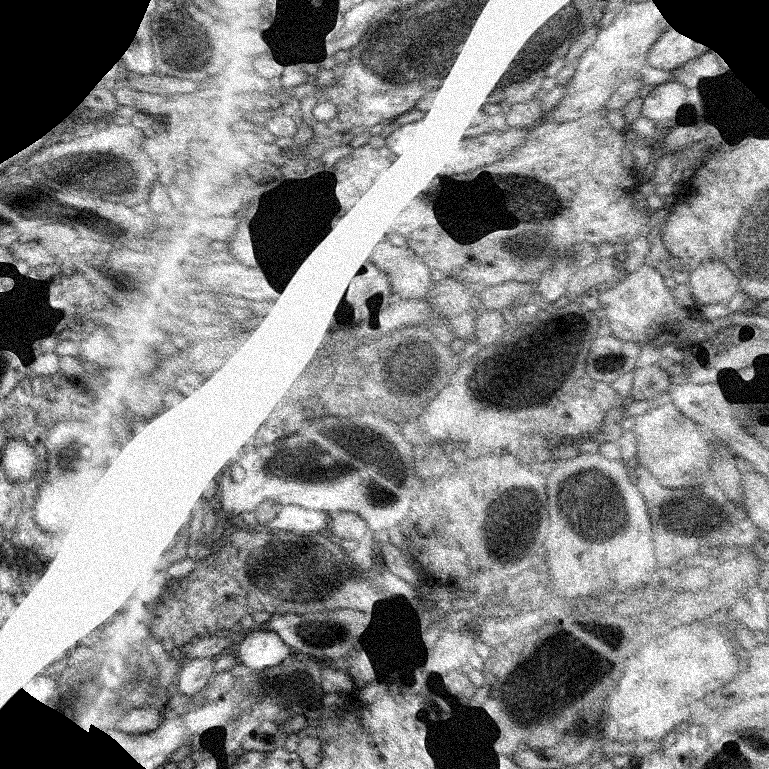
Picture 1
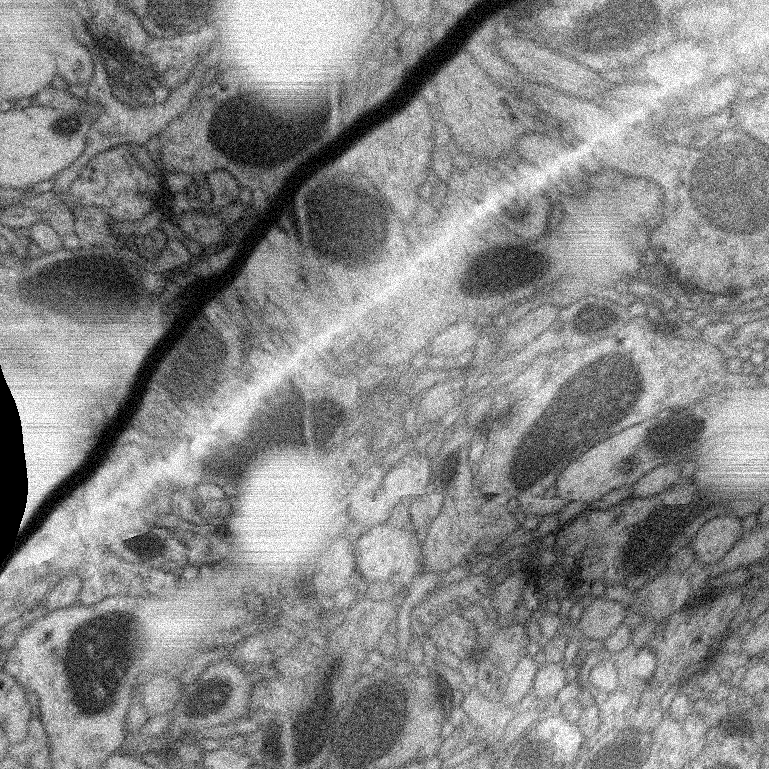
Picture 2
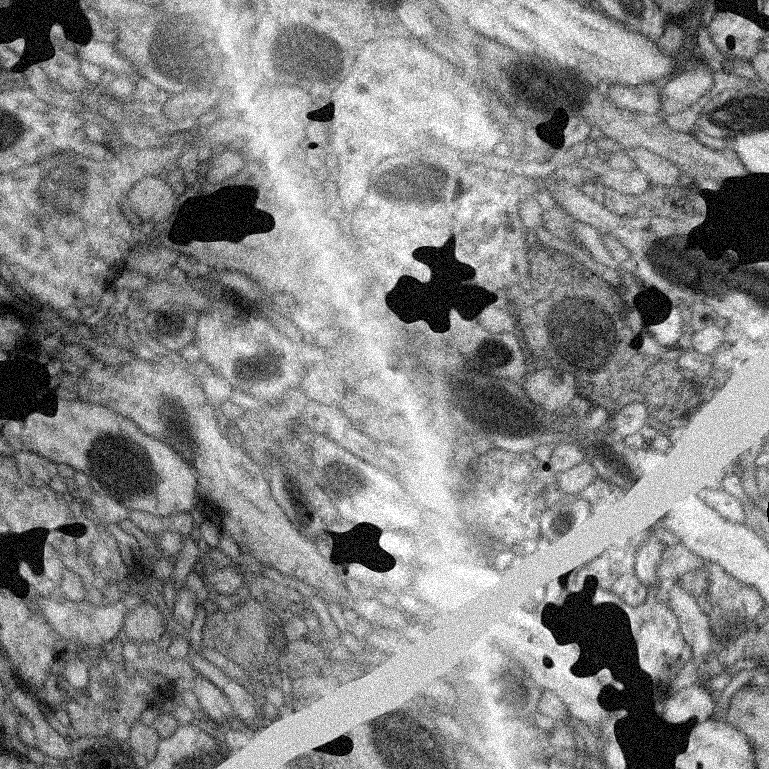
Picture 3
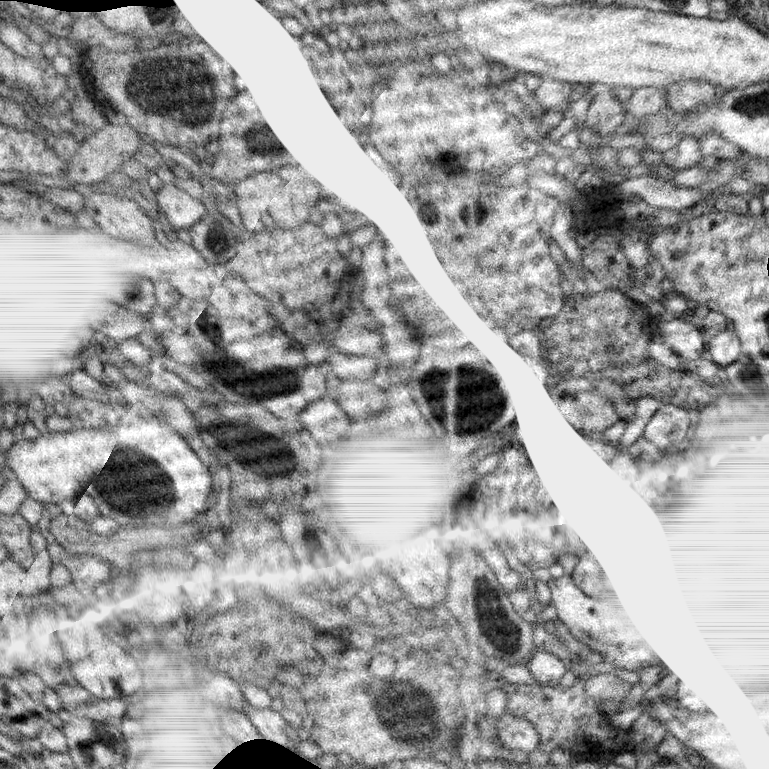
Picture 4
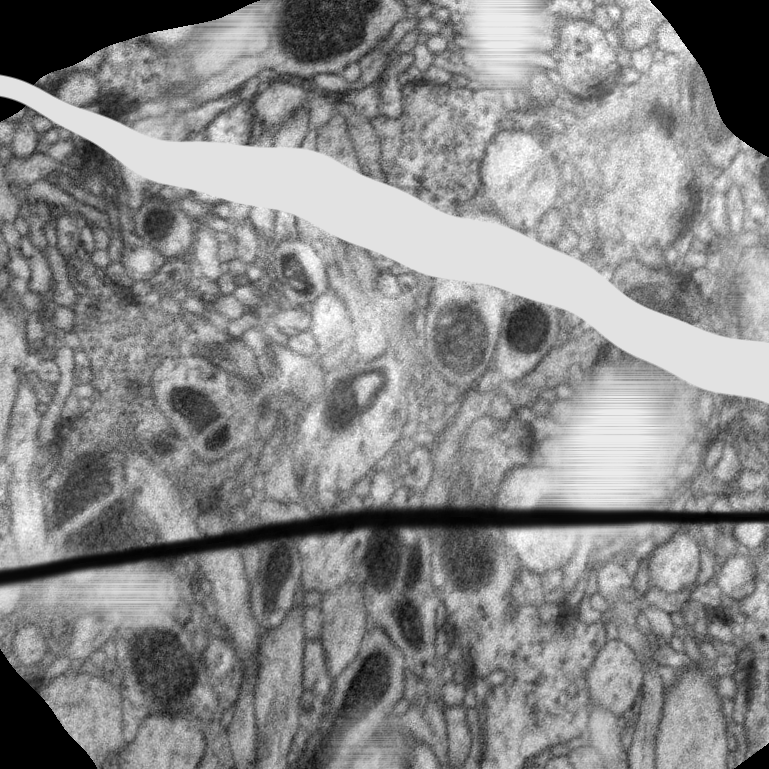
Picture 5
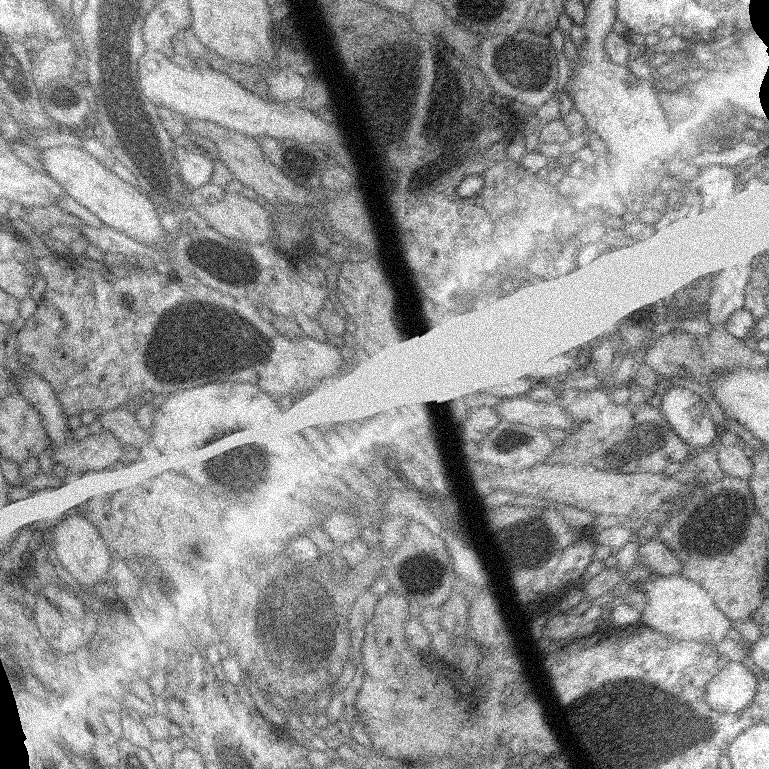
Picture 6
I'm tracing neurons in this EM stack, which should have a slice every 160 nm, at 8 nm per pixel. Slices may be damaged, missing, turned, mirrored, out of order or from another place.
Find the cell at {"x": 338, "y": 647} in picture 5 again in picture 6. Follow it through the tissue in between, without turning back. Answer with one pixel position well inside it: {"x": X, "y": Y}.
{"x": 235, "y": 217}

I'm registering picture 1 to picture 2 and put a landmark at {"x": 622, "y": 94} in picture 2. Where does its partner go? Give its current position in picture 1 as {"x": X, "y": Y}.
{"x": 746, "y": 373}

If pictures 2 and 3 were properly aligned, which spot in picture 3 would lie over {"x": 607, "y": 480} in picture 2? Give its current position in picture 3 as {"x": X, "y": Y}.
{"x": 150, "y": 495}

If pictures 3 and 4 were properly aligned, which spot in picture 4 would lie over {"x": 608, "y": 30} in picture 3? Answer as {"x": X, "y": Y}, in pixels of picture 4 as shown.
{"x": 641, "y": 28}

